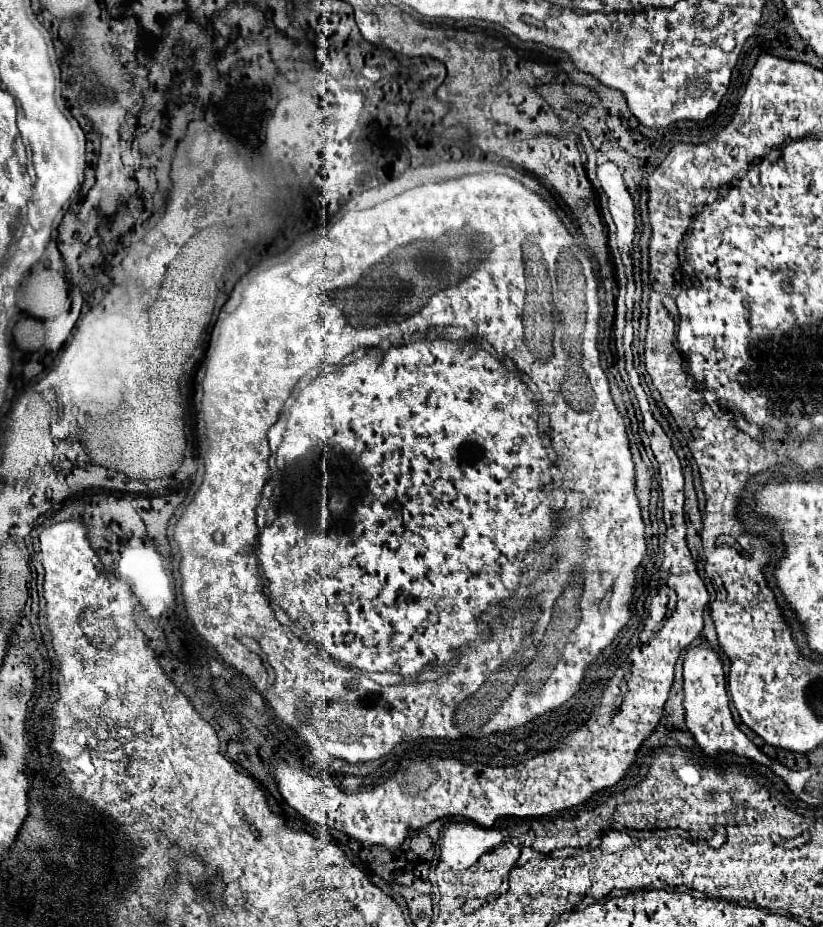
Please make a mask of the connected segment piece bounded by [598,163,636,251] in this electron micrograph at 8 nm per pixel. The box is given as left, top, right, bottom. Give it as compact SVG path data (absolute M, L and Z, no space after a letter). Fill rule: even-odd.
M604 163L598 167L598 179L602 189L608 195L608 209L612 219L618 227L618 243L624 251L632 249L634 229L636 229L636 215L634 215L634 201L624 183L624 177L616 163Z

